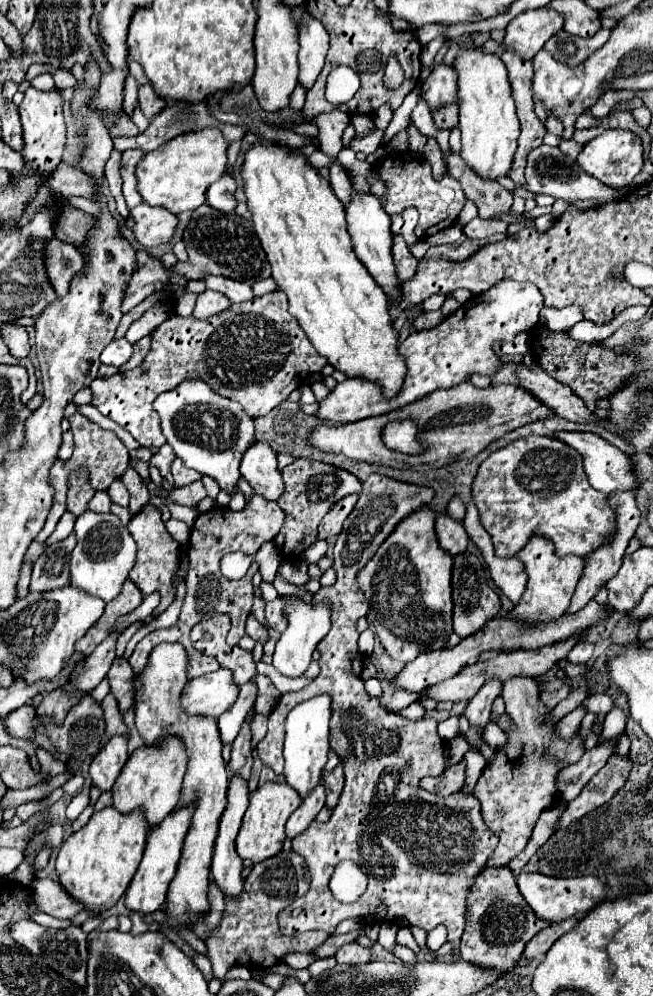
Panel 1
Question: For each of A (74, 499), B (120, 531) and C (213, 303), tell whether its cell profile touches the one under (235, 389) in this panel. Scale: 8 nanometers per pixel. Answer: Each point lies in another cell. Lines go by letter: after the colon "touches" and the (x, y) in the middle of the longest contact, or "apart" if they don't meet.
A: apart
B: apart
C: touches (211, 315)

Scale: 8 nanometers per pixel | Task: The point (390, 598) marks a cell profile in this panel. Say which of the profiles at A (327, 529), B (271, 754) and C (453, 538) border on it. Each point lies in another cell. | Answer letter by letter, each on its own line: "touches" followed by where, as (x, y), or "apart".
A: apart
B: touches (374, 554)
C: touches (437, 538)

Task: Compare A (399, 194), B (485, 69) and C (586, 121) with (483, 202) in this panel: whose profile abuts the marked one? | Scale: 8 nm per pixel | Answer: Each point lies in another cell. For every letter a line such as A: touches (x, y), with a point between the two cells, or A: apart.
A: touches (458, 183)
B: touches (474, 171)
C: apart

